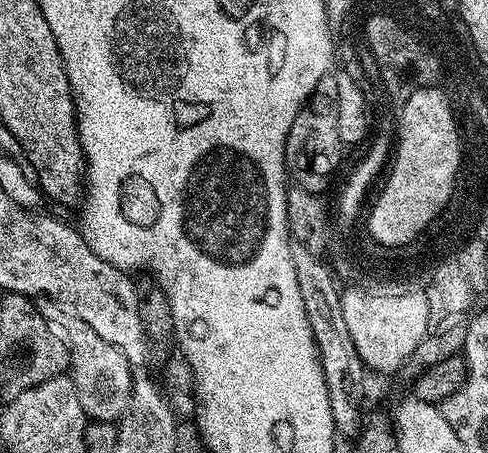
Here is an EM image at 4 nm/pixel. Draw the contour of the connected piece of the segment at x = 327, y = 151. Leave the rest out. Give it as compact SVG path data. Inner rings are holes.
M322 78L296 113L292 129L288 129L286 165L293 182L306 191L322 193L330 183L330 174L342 159L344 144L337 132L337 91L336 80Z

